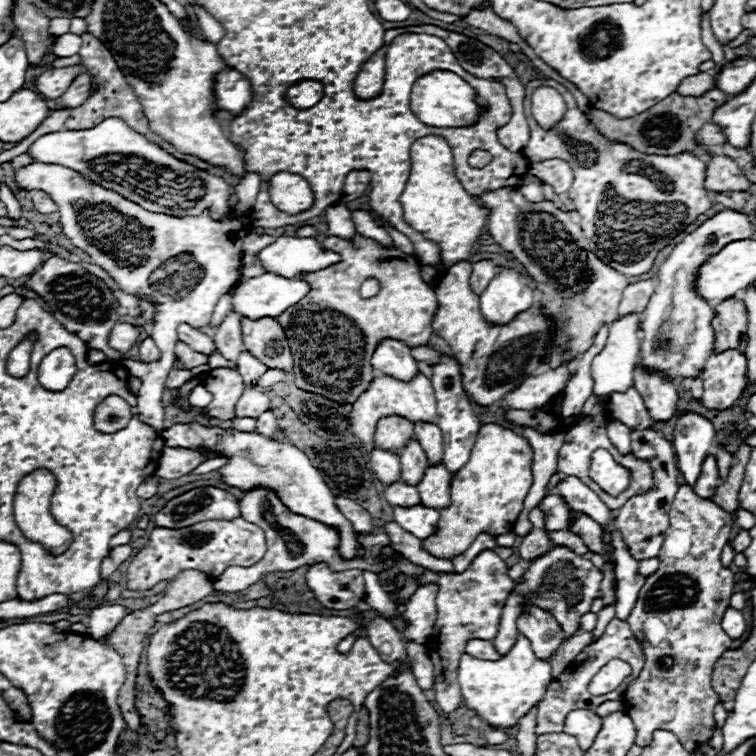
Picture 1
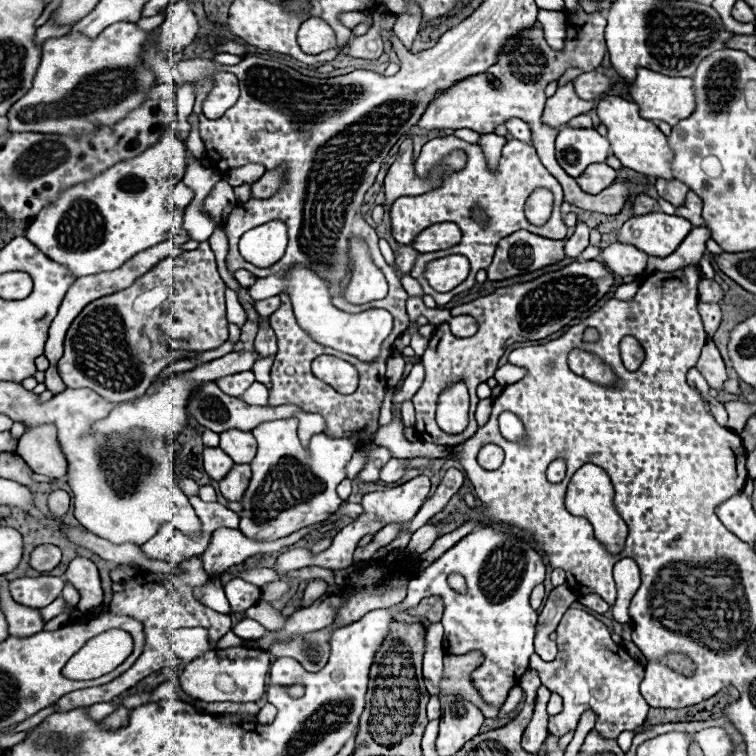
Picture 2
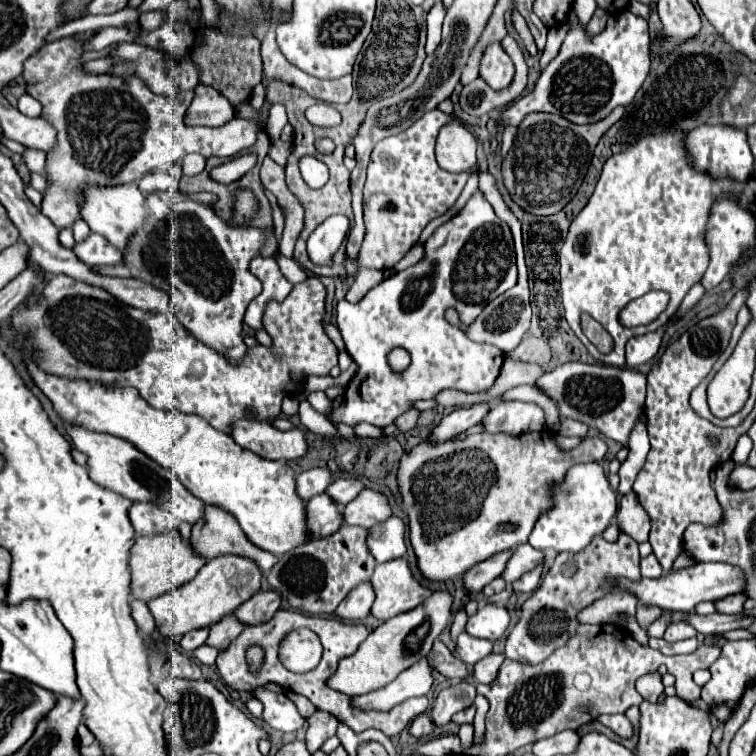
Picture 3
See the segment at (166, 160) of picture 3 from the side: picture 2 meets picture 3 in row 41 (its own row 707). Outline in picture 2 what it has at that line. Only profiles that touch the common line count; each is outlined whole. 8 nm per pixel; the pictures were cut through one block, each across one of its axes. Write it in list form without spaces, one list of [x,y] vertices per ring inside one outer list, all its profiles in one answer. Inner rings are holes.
[[[188,558],[184,562],[178,564],[184,572],[178,574],[168,574],[164,576],[160,582],[156,582],[156,574],[146,572],[144,576],[138,576],[134,582],[126,584],[124,592],[116,592],[112,602],[110,602],[110,612],[114,614],[124,614],[124,616],[132,616],[136,620],[140,620],[144,624],[144,634],[146,634],[146,644],[144,644],[144,652],[142,656],[134,662],[134,666],[130,670],[126,670],[122,676],[118,676],[116,680],[104,684],[104,686],[96,686],[96,688],[86,688],[86,690],[76,690],[70,692],[66,696],[62,696],[54,706],[58,712],[66,712],[66,710],[74,710],[74,708],[86,708],[98,702],[110,702],[112,698],[120,696],[122,692],[126,692],[128,688],[132,688],[134,684],[138,684],[140,680],[144,680],[146,676],[168,668],[168,666],[178,666],[180,658],[170,650],[168,646],[168,638],[178,630],[178,628],[208,628],[210,634],[210,644],[214,646],[230,628],[230,618],[224,614],[218,614],[206,606],[202,606],[192,590],[196,586],[202,586],[208,582],[208,574],[202,568],[200,558]],[[142,580],[142,582],[140,582]]]

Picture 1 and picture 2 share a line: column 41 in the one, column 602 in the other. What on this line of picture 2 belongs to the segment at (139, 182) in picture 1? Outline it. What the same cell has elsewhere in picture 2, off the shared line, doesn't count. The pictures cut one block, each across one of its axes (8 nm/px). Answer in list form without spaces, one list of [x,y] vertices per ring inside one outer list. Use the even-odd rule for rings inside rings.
[[[560,128],[556,138],[556,160],[572,176],[578,178],[590,164],[606,162],[610,142],[594,128]]]

